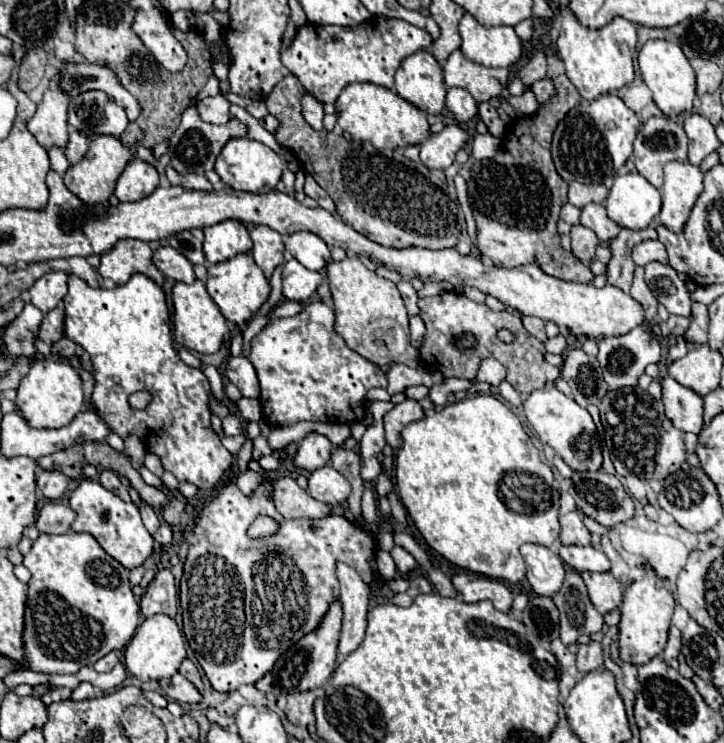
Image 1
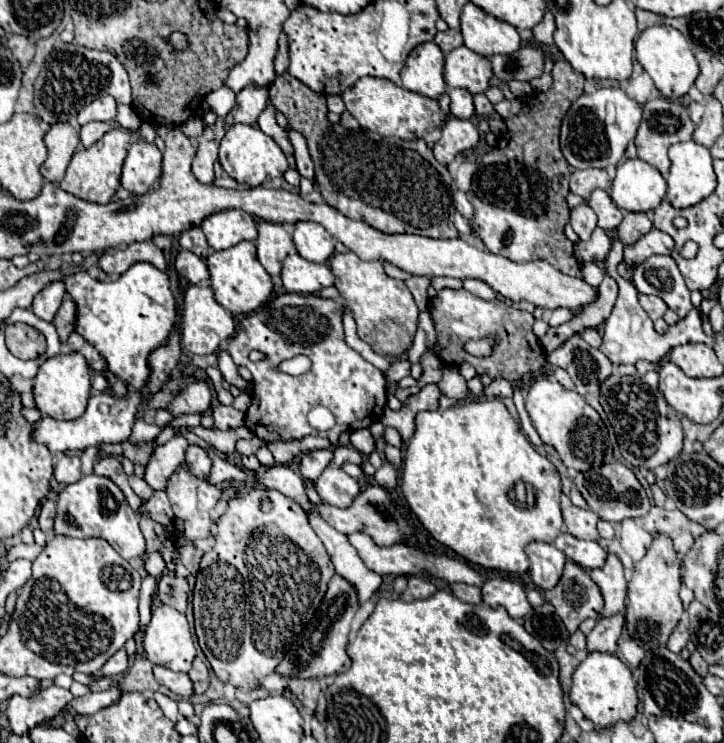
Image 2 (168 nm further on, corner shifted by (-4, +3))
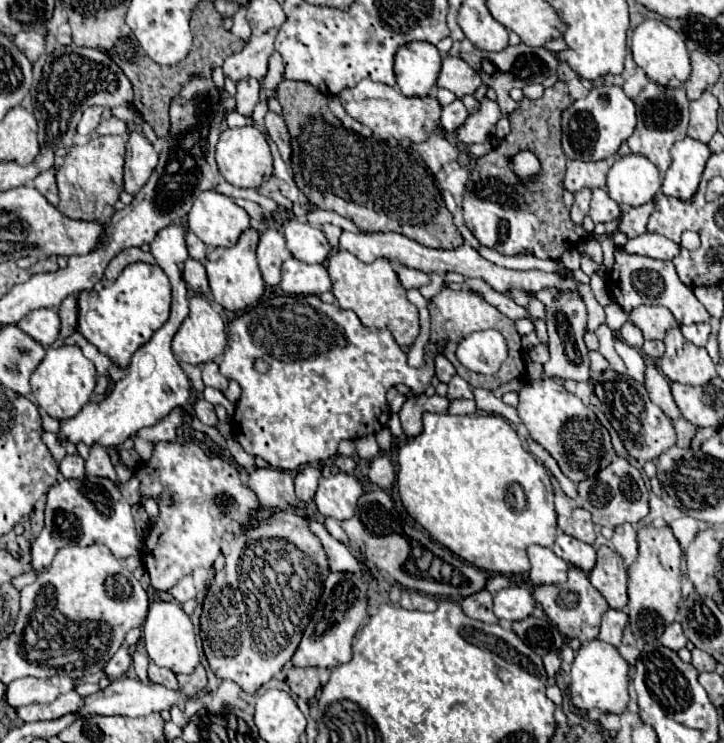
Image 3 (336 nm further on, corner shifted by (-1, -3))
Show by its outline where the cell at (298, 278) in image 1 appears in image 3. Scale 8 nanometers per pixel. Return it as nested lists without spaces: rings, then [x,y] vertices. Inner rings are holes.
[[[295,257],[281,265],[281,277],[281,289],[287,295],[321,295],[331,289],[331,279],[323,265],[309,265]]]

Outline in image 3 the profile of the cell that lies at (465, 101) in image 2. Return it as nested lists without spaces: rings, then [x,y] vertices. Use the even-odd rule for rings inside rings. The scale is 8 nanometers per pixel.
[[[461,99],[453,101],[451,105],[445,105],[443,107],[443,113],[441,113],[441,127],[447,131],[447,133],[455,133],[467,119],[467,109],[465,105],[461,103]]]

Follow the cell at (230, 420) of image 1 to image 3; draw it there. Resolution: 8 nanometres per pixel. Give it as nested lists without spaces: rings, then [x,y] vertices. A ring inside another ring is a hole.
[[[199,399],[199,401],[195,403],[195,415],[197,415],[197,419],[199,419],[201,423],[205,423],[205,425],[215,425],[215,423],[217,423],[215,409],[213,409],[213,405],[211,405],[209,401],[205,401],[205,399]]]

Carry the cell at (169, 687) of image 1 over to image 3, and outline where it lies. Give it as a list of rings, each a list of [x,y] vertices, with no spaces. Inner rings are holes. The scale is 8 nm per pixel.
[[[149,661],[149,671],[147,671],[151,683],[161,683],[165,685],[167,689],[177,689],[177,679],[175,679],[175,673],[171,669],[165,669],[165,667],[157,667],[153,661]]]

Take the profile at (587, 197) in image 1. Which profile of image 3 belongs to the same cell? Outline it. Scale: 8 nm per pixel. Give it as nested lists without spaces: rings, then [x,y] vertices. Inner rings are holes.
[[[605,159],[597,163],[585,163],[585,161],[567,161],[567,171],[565,171],[565,189],[571,193],[577,193],[581,187],[605,187],[609,165]]]

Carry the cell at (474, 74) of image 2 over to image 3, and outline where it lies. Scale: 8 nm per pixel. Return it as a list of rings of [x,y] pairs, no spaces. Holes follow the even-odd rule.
[[[447,55],[443,59],[437,85],[453,91],[457,97],[463,97],[467,93],[475,93],[475,89],[481,85],[481,79],[461,57]]]

